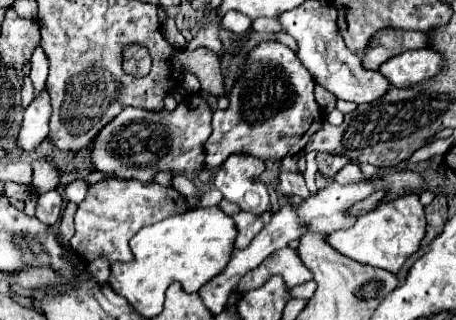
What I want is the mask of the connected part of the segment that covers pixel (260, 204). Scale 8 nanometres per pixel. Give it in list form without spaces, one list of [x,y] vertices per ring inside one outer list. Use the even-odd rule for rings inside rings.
[[[230,155],[214,175],[216,189],[242,211],[262,215],[270,209],[270,197],[258,175],[264,171],[264,163],[256,157]]]

